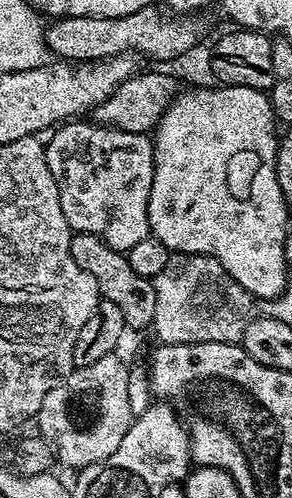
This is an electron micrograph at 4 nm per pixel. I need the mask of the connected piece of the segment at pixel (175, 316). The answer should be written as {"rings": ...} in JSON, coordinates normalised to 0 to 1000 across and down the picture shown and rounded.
{"rings":[[[592,508],[572,536],[517,558],[531,576],[531,641],[517,655],[555,693],[822,687],[870,627],[873,600],[733,516]]]}

